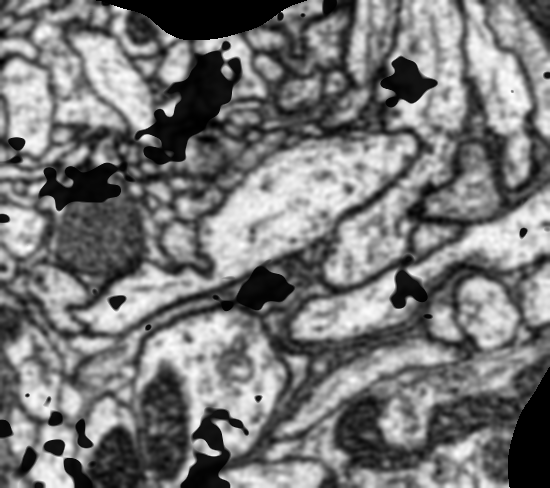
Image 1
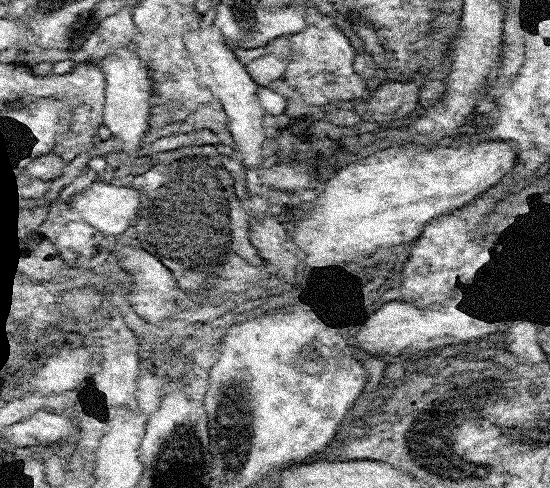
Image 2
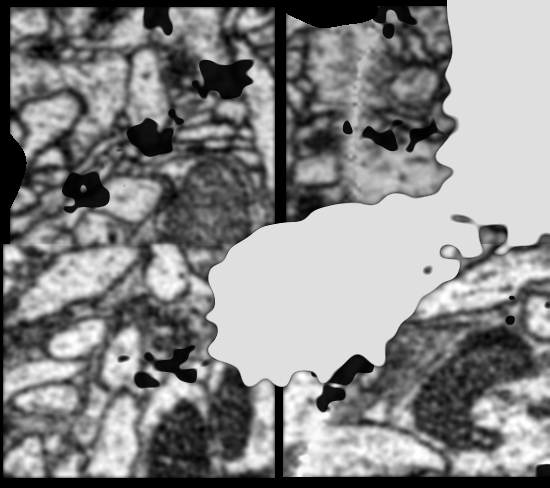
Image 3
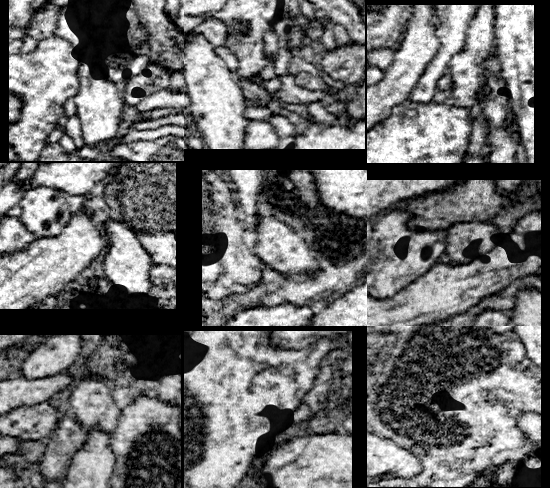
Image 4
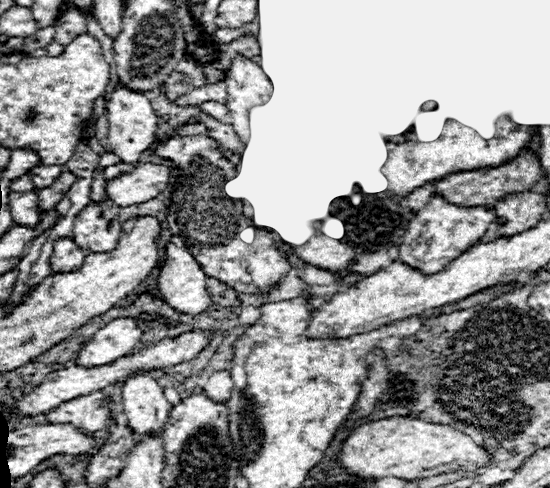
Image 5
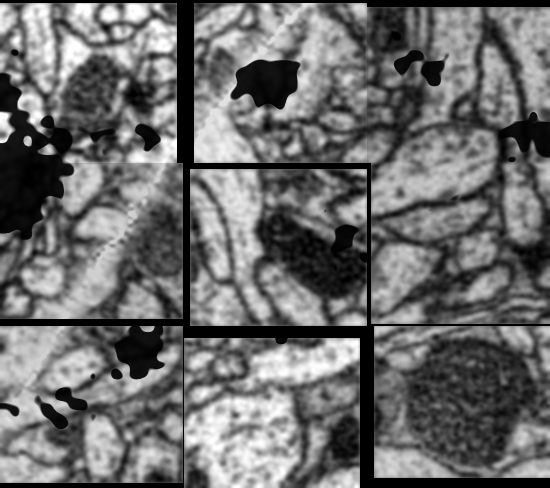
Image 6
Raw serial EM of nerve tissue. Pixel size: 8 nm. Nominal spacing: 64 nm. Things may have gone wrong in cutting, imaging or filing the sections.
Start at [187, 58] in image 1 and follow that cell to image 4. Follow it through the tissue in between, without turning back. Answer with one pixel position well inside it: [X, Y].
[215, 31]

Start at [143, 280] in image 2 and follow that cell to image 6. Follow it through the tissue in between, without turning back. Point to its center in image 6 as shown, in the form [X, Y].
[141, 313]

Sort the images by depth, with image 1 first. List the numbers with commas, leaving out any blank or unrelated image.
1, 2, 3, 4, 5, 6

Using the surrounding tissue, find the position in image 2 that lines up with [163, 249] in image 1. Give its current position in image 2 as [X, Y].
[248, 240]

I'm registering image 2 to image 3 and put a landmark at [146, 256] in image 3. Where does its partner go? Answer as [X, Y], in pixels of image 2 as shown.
[139, 284]

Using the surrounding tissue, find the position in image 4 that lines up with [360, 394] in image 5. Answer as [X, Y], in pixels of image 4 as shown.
[299, 407]

